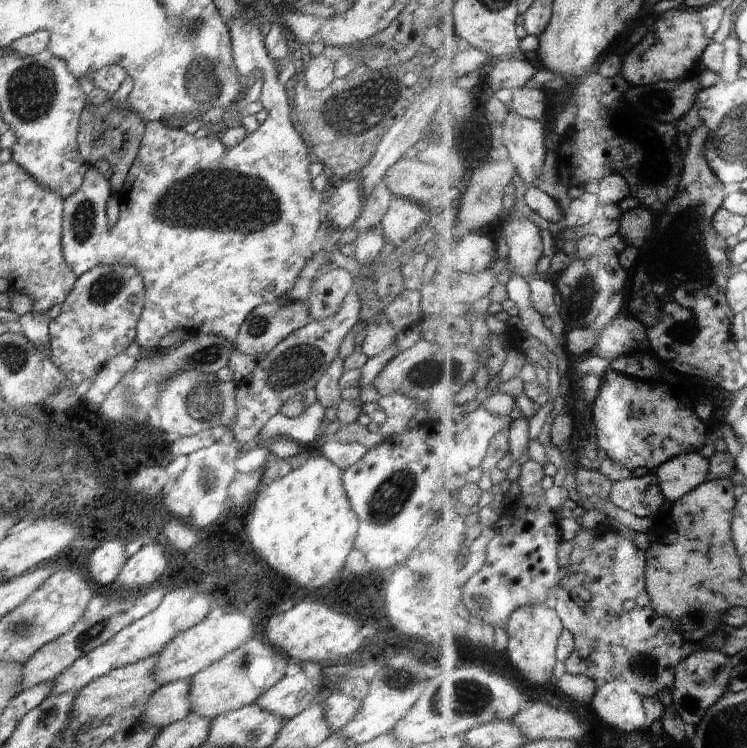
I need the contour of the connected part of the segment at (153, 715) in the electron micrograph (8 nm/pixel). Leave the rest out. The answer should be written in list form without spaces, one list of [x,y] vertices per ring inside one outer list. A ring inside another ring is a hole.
[[[192,677],[160,686],[152,698],[148,698],[146,712],[140,716],[138,723],[147,728],[158,726],[162,730],[186,718],[193,712],[190,684]]]

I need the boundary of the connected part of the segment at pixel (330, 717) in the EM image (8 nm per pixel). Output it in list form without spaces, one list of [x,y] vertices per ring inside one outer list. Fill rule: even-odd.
[[[341,690],[324,699],[322,705],[326,712],[326,722],[334,732],[344,729],[344,726],[348,726],[356,718],[356,714],[361,710],[362,702]]]

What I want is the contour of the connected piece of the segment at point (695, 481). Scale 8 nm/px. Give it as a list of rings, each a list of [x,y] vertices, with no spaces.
[[[687,453],[669,461],[657,474],[665,497],[676,502],[709,481],[711,460],[702,454]]]

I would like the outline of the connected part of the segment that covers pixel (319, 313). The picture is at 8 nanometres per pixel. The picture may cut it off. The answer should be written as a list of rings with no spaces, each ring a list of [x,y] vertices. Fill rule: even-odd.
[[[344,268],[328,271],[313,282],[307,302],[312,319],[324,320],[336,314],[354,282],[355,280]]]

